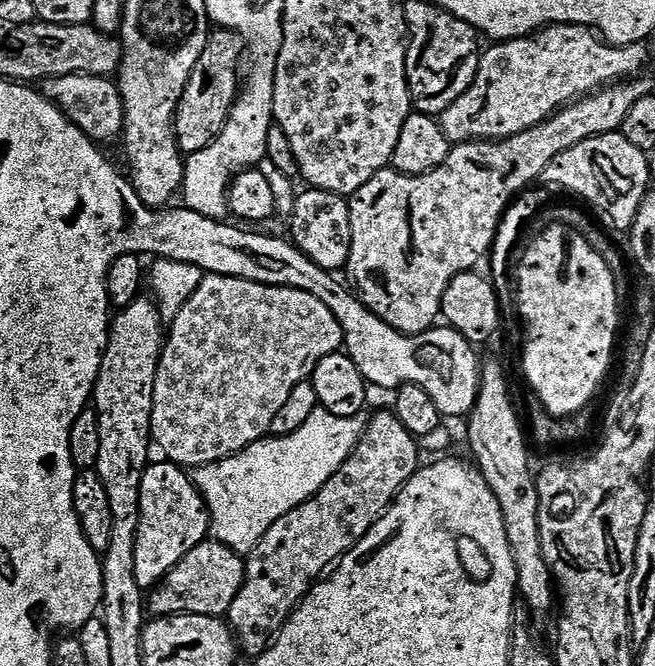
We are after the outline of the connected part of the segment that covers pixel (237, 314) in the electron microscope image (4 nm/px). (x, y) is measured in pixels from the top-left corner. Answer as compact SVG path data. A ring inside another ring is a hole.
M205 275L166 332L164 353L154 378L152 444L164 451L165 461L185 470L195 470L240 452L271 433L274 417L290 398L294 386L309 379L322 358L341 351L345 344L338 318L306 290Z

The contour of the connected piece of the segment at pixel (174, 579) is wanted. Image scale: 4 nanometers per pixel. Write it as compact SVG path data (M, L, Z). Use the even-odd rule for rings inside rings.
M207 538L194 546L165 574L163 580L151 589L146 608L153 617L161 616L218 616L227 617L234 598L242 590L246 560L230 546Z

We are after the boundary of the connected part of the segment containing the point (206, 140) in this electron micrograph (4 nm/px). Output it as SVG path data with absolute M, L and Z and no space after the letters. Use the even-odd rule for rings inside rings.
M216 30L202 50L202 58L194 62L190 82L176 107L176 141L185 157L210 146L226 126L230 110L236 104L242 87L242 61L246 56L246 45L234 32ZM241 60L241 68L240 68Z

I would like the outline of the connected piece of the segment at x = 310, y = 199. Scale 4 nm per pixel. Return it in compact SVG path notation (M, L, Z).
M311 186L305 187L297 195L290 223L292 223L292 233L290 239L296 247L302 250L302 254L306 254L306 258L310 258L318 266L322 266L322 270L336 274L347 269L348 259L350 258L350 210L348 209L348 200L345 197L327 192L326 190L318 190Z

